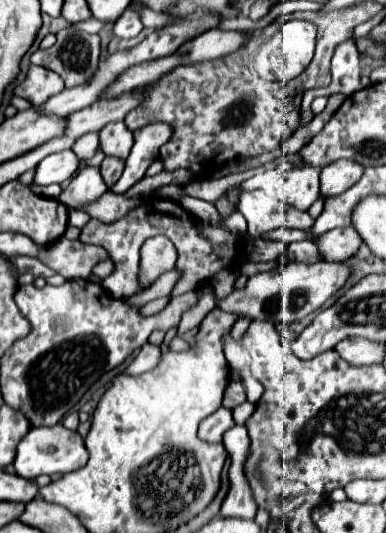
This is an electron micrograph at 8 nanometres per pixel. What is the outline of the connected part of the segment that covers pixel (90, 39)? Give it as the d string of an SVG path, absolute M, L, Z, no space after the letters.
M67 27L61 29L55 37L55 45L45 51L37 49L31 55L31 63L43 65L61 75L65 87L87 83L97 71L99 63L99 35L89 35L75 27Z

